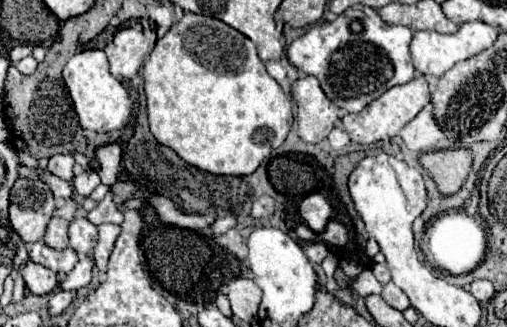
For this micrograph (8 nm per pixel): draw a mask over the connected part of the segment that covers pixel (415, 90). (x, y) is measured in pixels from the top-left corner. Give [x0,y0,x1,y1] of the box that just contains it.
[342,75,430,145]

